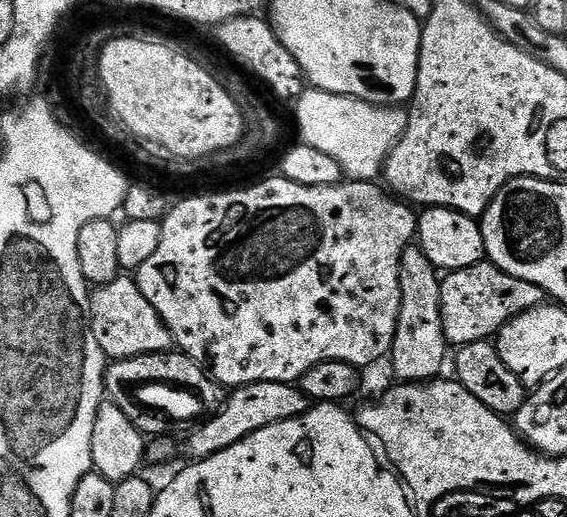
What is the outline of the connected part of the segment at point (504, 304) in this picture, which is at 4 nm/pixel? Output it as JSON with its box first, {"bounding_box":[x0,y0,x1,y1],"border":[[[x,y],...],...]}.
{"bounding_box":[439,260,545,348],"border":[[[489,260],[478,262],[469,268],[450,271],[440,281],[439,287],[441,288],[443,331],[448,343],[455,348],[494,339],[499,329],[509,324],[509,320],[521,316],[521,312],[529,312],[535,306],[542,306],[545,302],[544,292],[541,288],[537,288],[537,284],[529,284],[529,280],[517,280],[517,276],[509,276],[509,272],[498,270]]]}

